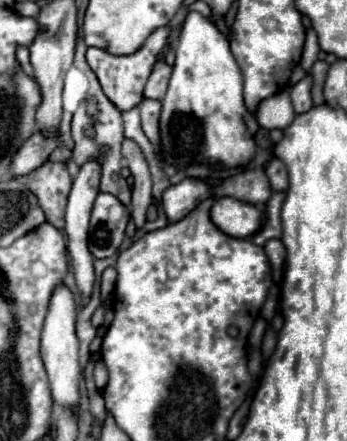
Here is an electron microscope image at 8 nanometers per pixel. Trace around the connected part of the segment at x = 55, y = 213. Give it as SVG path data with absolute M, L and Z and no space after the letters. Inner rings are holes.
M48 160L26 176L28 190L38 198L46 222L64 230L64 212L72 188L72 172L66 162Z

